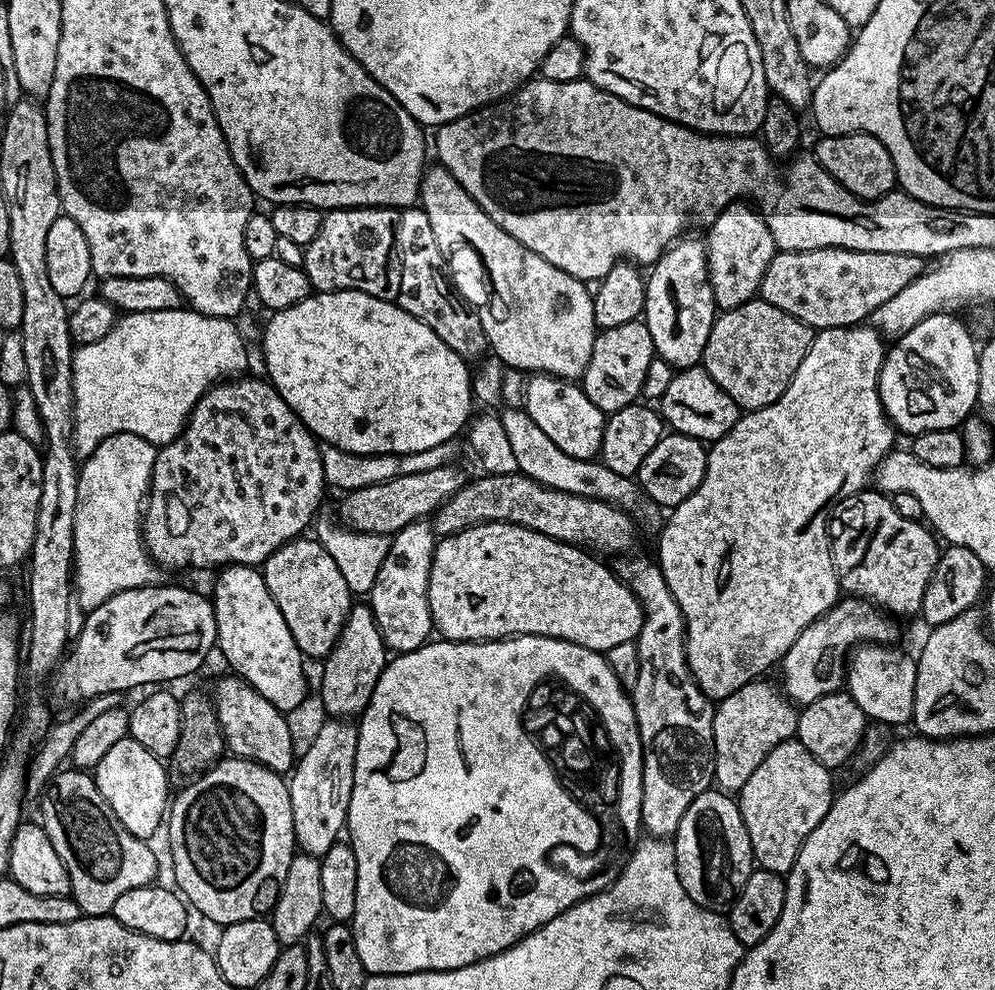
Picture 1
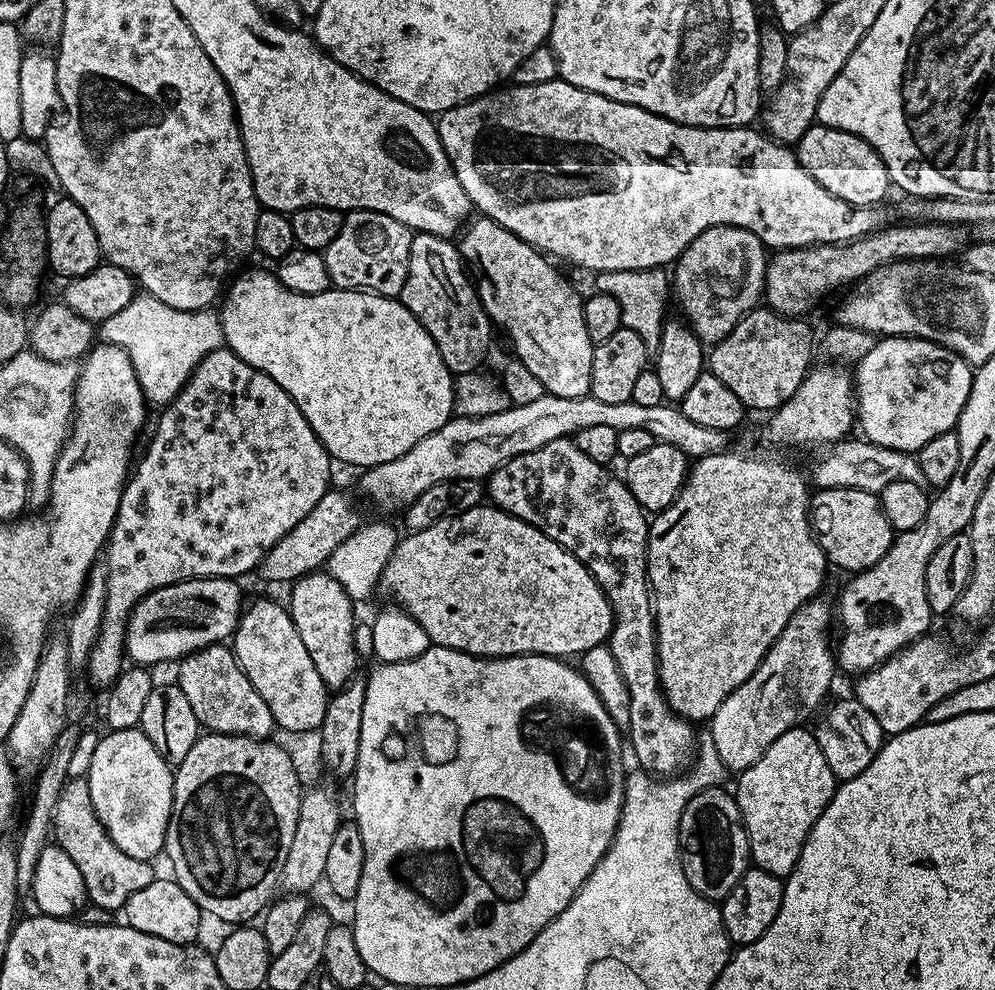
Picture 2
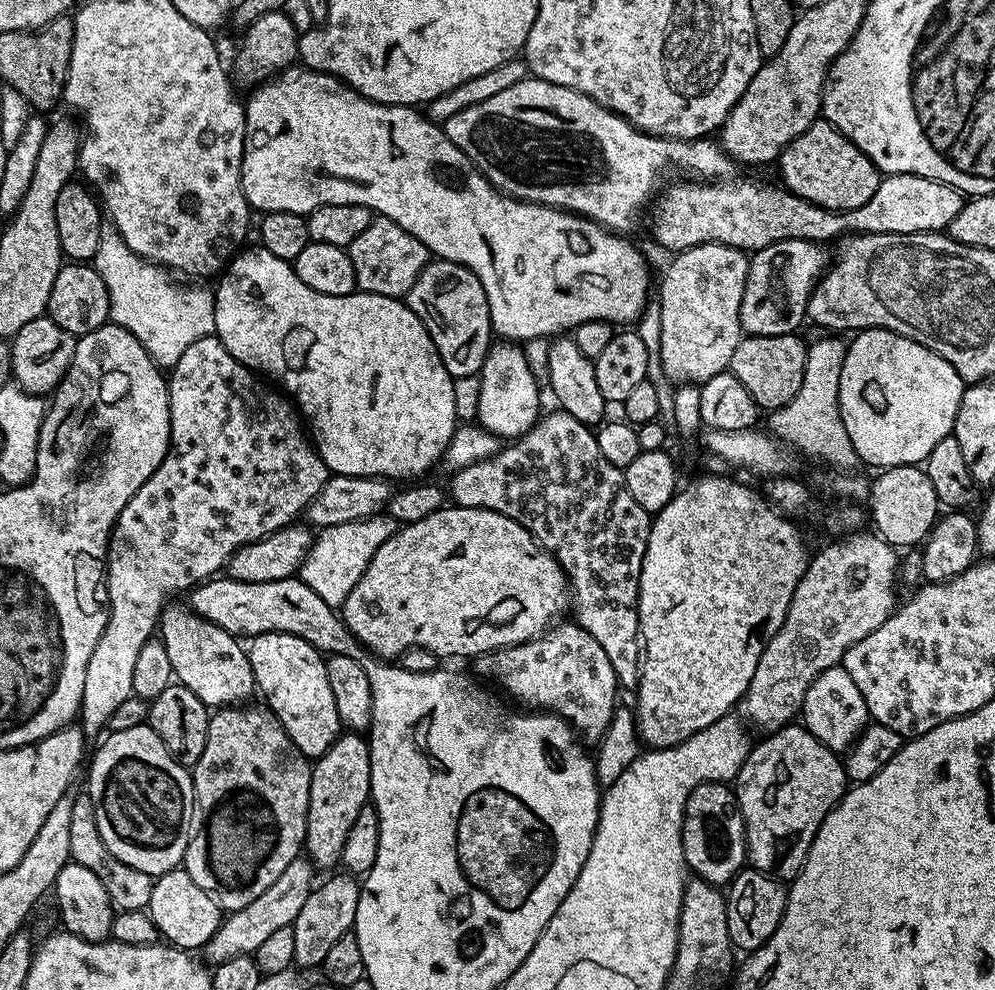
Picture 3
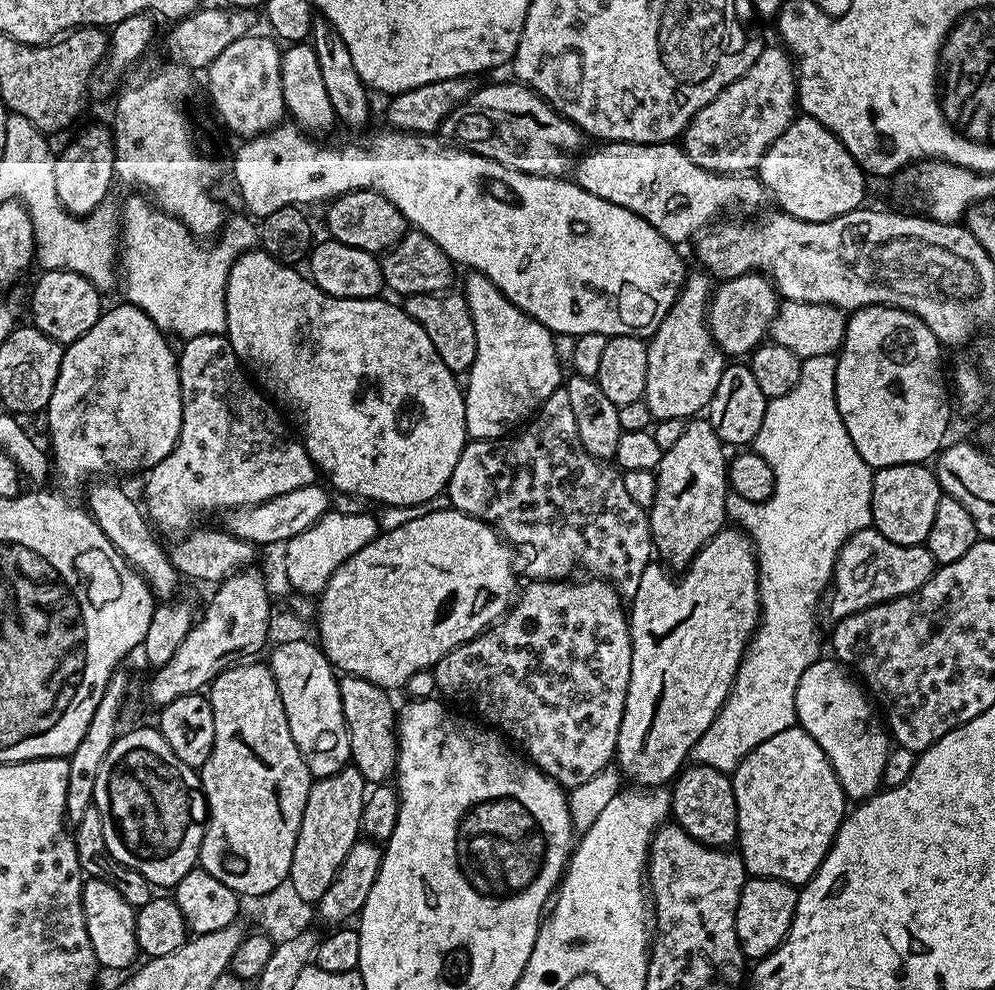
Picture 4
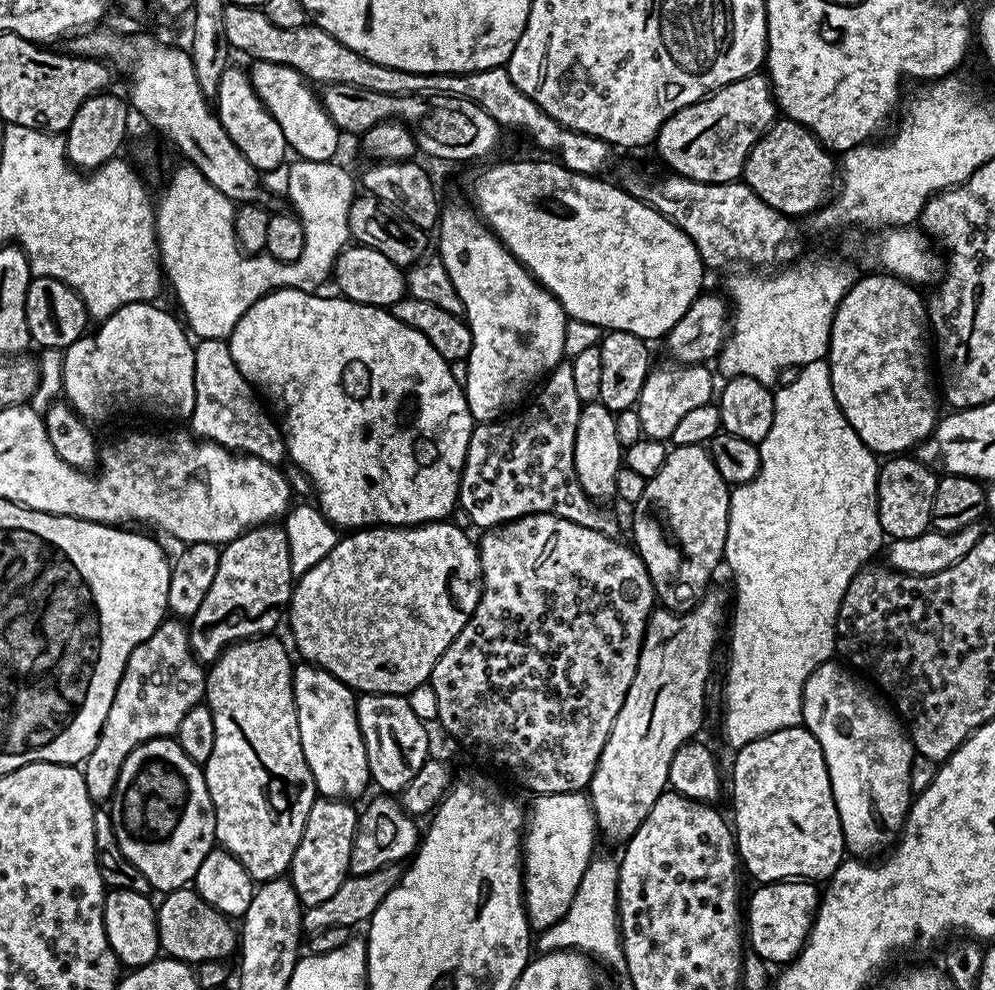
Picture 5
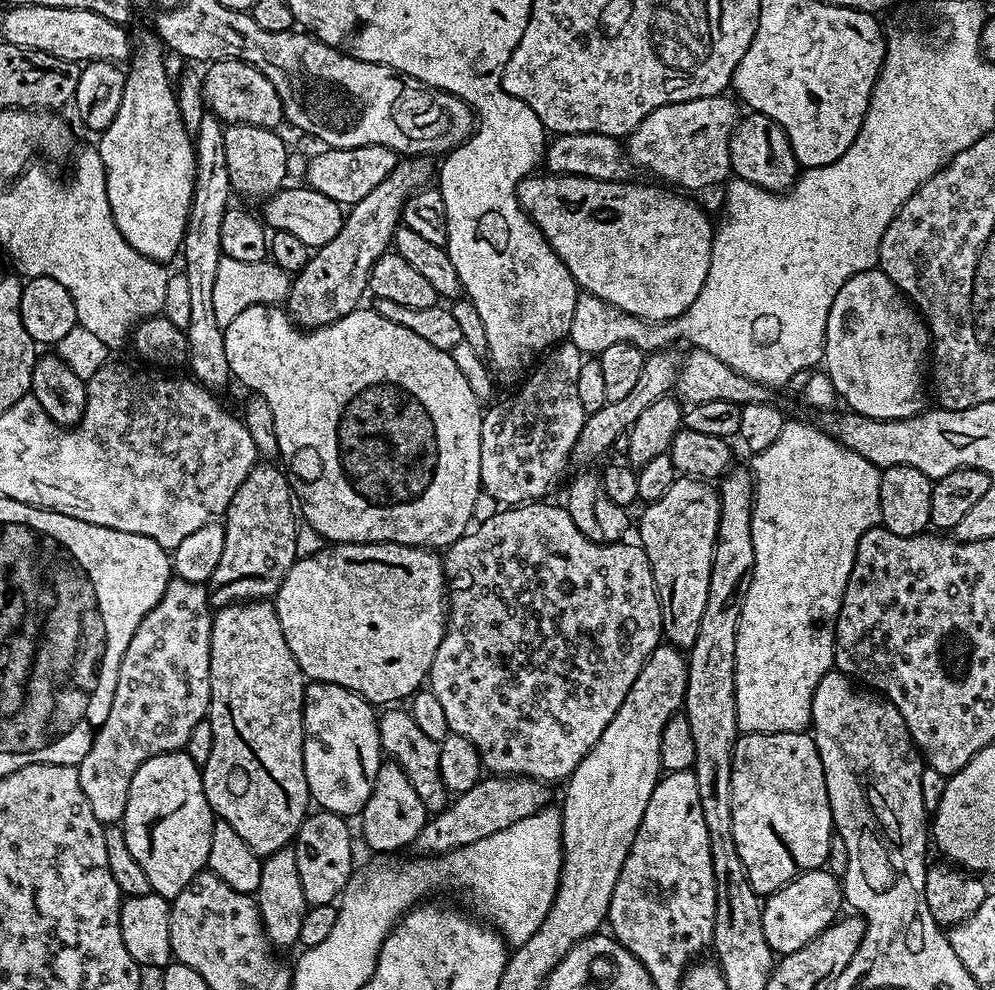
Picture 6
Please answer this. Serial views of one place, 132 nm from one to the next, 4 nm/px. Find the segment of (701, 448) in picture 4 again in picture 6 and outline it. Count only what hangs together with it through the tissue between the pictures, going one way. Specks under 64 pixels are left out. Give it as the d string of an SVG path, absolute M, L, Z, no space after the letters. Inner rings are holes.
M680 476L662 498L645 503L640 516L638 543L646 558L650 558L650 570L654 574L656 593L660 599L662 636L673 648L691 650L698 638L698 626L702 626L702 614L706 611L706 598L710 594L710 574L714 562L714 546L720 517L720 494L709 481L695 480L692 476Z

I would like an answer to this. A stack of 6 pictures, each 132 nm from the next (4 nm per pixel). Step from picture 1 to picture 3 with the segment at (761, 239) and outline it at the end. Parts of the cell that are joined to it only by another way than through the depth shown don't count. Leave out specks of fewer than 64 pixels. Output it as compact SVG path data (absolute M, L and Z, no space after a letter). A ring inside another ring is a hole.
M719 243L696 245L692 249L677 252L671 257L668 269L660 280L661 312L661 362L662 370L676 386L703 386L719 372L729 371L734 350L738 350L740 331L740 307L744 283L748 277L749 257L734 246Z

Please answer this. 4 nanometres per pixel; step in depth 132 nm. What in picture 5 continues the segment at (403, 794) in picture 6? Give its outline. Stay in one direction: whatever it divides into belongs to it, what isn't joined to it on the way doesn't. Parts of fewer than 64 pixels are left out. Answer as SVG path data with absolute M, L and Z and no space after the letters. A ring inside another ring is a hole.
M376 794L356 817L356 837L350 854L349 873L354 876L370 874L374 870L399 865L399 860L407 861L418 847L417 821L409 816L400 805L399 799L388 794Z

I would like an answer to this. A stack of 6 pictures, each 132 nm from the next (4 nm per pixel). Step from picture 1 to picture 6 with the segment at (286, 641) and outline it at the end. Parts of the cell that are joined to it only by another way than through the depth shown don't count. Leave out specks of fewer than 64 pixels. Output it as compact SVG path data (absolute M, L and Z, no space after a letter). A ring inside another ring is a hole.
M309 683L304 690L304 769L309 797L323 811L355 817L370 798L381 763L377 709L348 688Z

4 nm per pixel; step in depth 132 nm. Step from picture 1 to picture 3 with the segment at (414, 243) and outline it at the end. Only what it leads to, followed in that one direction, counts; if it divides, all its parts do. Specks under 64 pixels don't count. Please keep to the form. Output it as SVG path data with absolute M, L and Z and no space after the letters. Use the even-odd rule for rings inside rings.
M433 259L418 274L406 297L409 310L426 326L446 370L451 376L475 376L494 343L490 306L482 282L469 268L449 260Z

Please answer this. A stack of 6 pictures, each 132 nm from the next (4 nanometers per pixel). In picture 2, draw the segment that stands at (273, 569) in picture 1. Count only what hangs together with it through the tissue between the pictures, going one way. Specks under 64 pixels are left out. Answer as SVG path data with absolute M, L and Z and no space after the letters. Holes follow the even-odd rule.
M324 570L301 577L291 585L290 591L292 597L286 600L288 615L298 630L298 638L302 638L302 646L306 646L306 654L310 654L310 662L314 662L314 670L322 674L322 682L329 690L344 688L353 679L355 672L352 671L356 668L358 655L352 624L354 601L335 578Z

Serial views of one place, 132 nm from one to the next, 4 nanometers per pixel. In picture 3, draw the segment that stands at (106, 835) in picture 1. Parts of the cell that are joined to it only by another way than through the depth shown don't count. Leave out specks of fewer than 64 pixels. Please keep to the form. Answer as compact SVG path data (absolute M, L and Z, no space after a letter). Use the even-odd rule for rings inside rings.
M86 794L76 796L74 810L70 814L70 857L75 863L86 866L106 886L106 894L110 894L113 905L122 912L138 912L147 909L150 902L153 876L142 870L134 870L134 866L126 866L102 842L102 834L98 834L98 822L94 814L94 802Z

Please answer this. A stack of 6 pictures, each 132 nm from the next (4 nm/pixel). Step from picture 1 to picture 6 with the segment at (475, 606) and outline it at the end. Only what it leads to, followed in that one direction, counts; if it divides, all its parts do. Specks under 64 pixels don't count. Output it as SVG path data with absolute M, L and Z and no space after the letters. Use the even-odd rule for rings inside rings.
M338 544L324 546L320 552L310 557L296 559L290 570L284 575L280 589L274 597L274 607L286 646L298 662L309 681L321 684L337 684L363 696L373 706L392 706L397 702L409 699L427 681L428 672L432 669L434 654L444 637L446 623L446 581L444 579L444 561L435 551L426 548L415 548L405 544Z

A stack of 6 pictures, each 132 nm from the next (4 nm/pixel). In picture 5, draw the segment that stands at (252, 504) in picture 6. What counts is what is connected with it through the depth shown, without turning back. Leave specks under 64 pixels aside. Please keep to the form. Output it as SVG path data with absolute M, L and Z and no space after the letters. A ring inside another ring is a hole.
M269 522L259 524L257 528L249 528L247 532L243 532L238 538L234 538L226 545L220 548L220 561L218 562L218 574L214 574L214 582L210 586L210 590L206 594L206 598L202 598L202 606L198 606L198 610L190 617L190 623L187 625L188 641L192 647L192 655L200 661L201 665L210 666L217 658L223 654L225 648L230 644L236 643L238 640L250 640L254 636L267 636L277 631L276 627L282 624L282 609L287 605L288 599L292 597L292 585L294 577L291 572L290 564L290 546L287 545L287 535L283 527L279 523Z

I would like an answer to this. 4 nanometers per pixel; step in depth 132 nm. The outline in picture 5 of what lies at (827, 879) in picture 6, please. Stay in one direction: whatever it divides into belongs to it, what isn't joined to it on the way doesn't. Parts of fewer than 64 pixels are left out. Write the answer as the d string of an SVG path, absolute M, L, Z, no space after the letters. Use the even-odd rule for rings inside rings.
M781 880L774 884L760 884L757 892L746 900L746 944L753 953L769 965L787 966L804 948L808 931L816 918L818 888L806 880Z

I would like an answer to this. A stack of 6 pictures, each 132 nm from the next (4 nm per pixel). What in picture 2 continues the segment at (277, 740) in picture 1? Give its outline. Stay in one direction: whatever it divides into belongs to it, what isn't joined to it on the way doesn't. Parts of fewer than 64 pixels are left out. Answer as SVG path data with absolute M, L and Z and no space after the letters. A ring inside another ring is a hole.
M218 643L200 648L179 661L177 668L180 669L174 676L175 683L179 684L182 694L186 694L201 729L231 736L268 738L273 735L270 706L262 702L262 694L258 694L250 678L246 678L231 647Z

